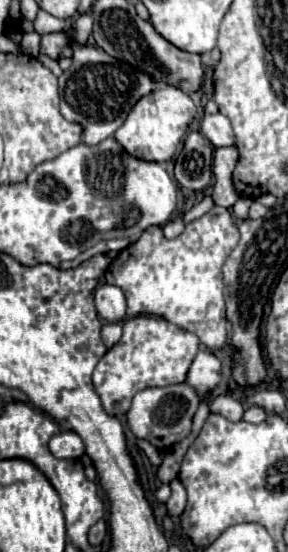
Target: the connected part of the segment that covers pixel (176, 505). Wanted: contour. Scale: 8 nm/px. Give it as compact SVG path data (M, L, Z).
M172 480L170 488L172 488L172 496L166 502L166 508L168 508L170 516L178 518L182 514L182 508L186 506L186 490L184 490L184 486L182 486L180 480Z

